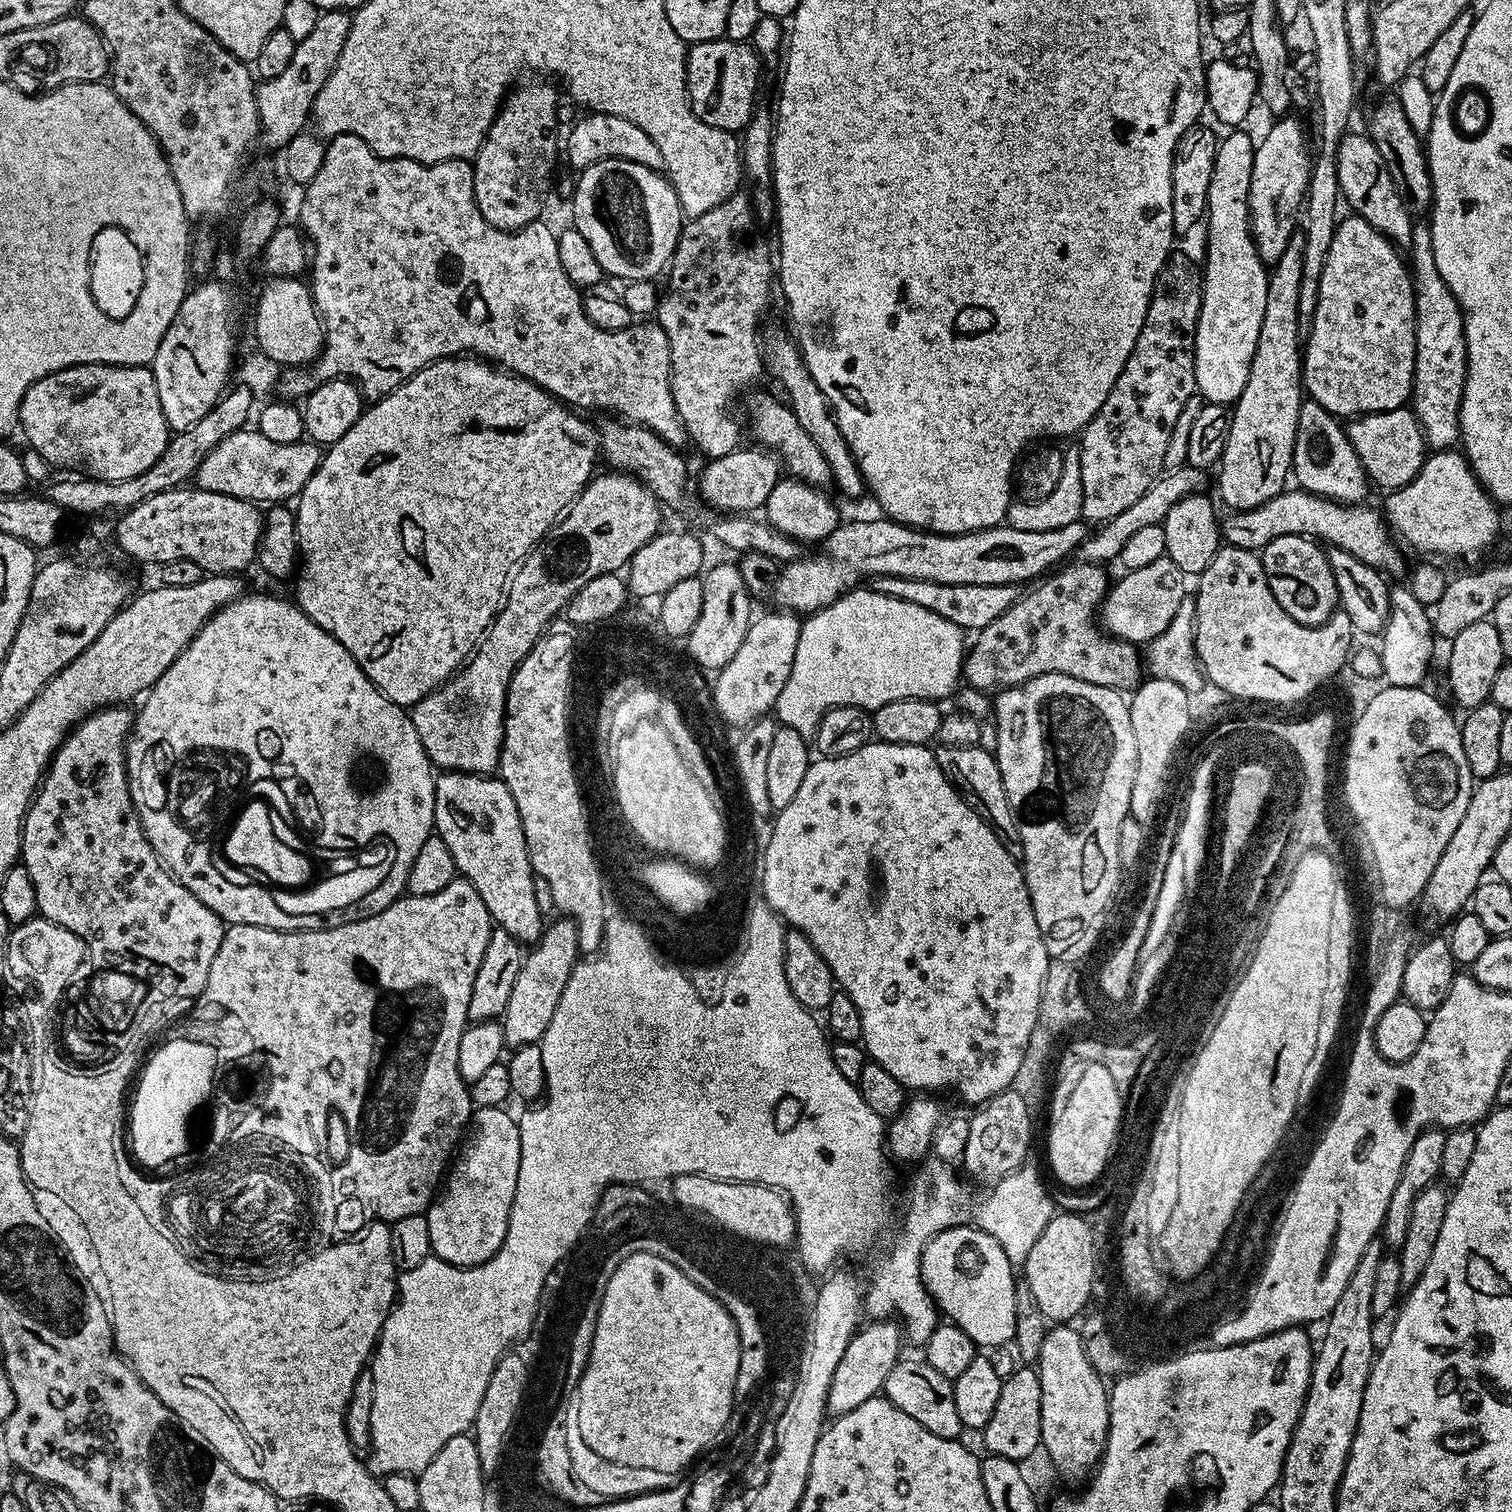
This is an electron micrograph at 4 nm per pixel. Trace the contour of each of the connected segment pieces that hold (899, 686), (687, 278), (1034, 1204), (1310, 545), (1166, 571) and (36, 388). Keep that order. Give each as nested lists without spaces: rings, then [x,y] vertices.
[[[853,590],[845,596],[826,606],[820,612],[813,612],[807,617],[801,626],[801,636],[798,638],[797,650],[794,653],[793,669],[790,670],[790,676],[786,681],[786,686],[777,698],[774,707],[774,716],[783,727],[790,730],[798,730],[798,734],[809,738],[815,737],[819,724],[823,716],[832,708],[838,707],[858,707],[867,710],[875,710],[886,706],[886,702],[894,702],[902,698],[919,698],[920,700],[934,700],[944,702],[944,699],[956,688],[956,683],[961,683],[962,669],[964,666],[964,657],[966,655],[966,643],[964,644],[965,633],[954,622],[946,622],[946,618],[938,618],[930,610],[922,606],[914,606],[914,602],[906,602],[898,598],[890,598],[886,594],[878,594],[871,590]]]
[[[737,190],[730,198],[726,198],[718,206],[714,206],[714,210],[706,210],[706,214],[701,216],[693,216],[680,229],[680,237],[676,243],[676,253],[670,261],[670,271],[668,276],[668,293],[661,295],[658,300],[659,307],[676,308],[672,312],[672,316],[676,321],[670,327],[670,339],[672,341],[672,393],[674,394],[674,402],[676,409],[680,415],[680,421],[684,424],[684,431],[689,441],[696,443],[696,448],[700,452],[705,452],[705,457],[715,458],[717,456],[725,456],[731,452],[735,452],[741,447],[740,440],[740,424],[736,421],[736,416],[732,413],[732,407],[736,404],[736,395],[743,388],[748,388],[756,379],[759,378],[760,372],[765,371],[764,358],[762,355],[762,323],[760,319],[764,316],[764,307],[768,304],[768,295],[772,292],[772,284],[774,288],[774,256],[768,253],[766,245],[760,241],[760,232],[756,229],[758,225],[758,217],[754,211],[754,200],[751,195],[748,196],[744,190]]]
[[[1022,1166],[1017,1172],[1010,1173],[997,1184],[991,1185],[984,1196],[984,1201],[976,1208],[975,1227],[986,1230],[998,1240],[1002,1250],[1006,1250],[1006,1258],[1010,1258],[1013,1266],[1022,1266],[1034,1250],[1034,1242],[1046,1230],[1054,1215],[1054,1205],[1049,1189],[1044,1189],[1040,1176],[1029,1166]]]
[[[1306,536],[1274,538],[1274,542],[1262,549],[1259,558],[1278,606],[1282,606],[1294,622],[1316,628],[1319,624],[1325,624],[1337,611],[1340,595],[1334,570],[1330,570],[1327,551],[1315,539]]]
[[[1165,554],[1158,562],[1150,562],[1150,566],[1142,566],[1142,570],[1125,571],[1120,581],[1113,583],[1108,589],[1104,603],[1098,609],[1098,620],[1109,636],[1118,640],[1128,640],[1137,646],[1147,645],[1149,640],[1158,638],[1166,626],[1170,626],[1174,614],[1178,614],[1178,606],[1186,599],[1184,571]]]
[[[79,364],[78,366],[70,366],[69,368],[58,370],[46,378],[34,382],[34,386],[30,386],[30,390],[26,390],[26,394],[20,403],[20,428],[22,432],[28,435],[28,441],[26,441],[27,447],[38,450],[38,454],[42,454],[42,458],[46,458],[46,462],[50,466],[56,467],[57,464],[60,468],[73,468],[76,471],[73,473],[83,474],[85,477],[93,480],[113,481],[138,478],[138,474],[150,470],[150,466],[154,466],[154,462],[158,462],[158,458],[162,458],[162,454],[166,450],[170,439],[170,429],[166,418],[162,414],[162,404],[158,402],[158,386],[154,386],[154,374],[151,367],[148,366]]]

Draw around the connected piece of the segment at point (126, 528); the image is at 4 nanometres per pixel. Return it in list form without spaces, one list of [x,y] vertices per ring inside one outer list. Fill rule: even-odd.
[[[195,486],[171,488],[162,494],[146,498],[138,506],[127,509],[116,524],[116,544],[132,560],[159,566],[186,558],[198,562],[205,574],[240,574],[256,559],[256,547],[264,529],[264,516],[251,500],[239,500],[221,492],[207,492]]]

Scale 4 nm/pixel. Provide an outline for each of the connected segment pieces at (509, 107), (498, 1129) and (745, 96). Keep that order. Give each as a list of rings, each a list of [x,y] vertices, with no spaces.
[[[532,78],[529,84],[524,83],[517,83],[504,97],[500,112],[476,152],[472,169],[478,210],[482,210],[482,218],[490,226],[503,232],[525,228],[543,217],[540,215],[556,168],[557,85],[544,78]]]
[[[475,1109],[470,1131],[447,1173],[446,1183],[428,1206],[432,1255],[459,1268],[485,1264],[498,1254],[506,1238],[514,1190],[518,1186],[520,1125],[515,1115],[504,1111],[508,1110]]]
[[[702,40],[693,43],[688,48],[686,58],[686,86],[688,87],[688,101],[698,118],[706,122],[706,126],[717,128],[723,132],[733,134],[743,133],[744,127],[752,121],[752,113],[757,111],[756,91],[760,88],[760,64],[762,57],[751,43],[743,40]]]

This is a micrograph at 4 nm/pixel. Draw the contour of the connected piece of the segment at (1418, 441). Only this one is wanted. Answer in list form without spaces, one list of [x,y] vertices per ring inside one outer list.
[[[1411,407],[1385,412],[1365,412],[1347,421],[1350,446],[1358,456],[1369,481],[1385,490],[1405,487],[1418,474],[1426,459],[1426,441],[1420,420]]]

